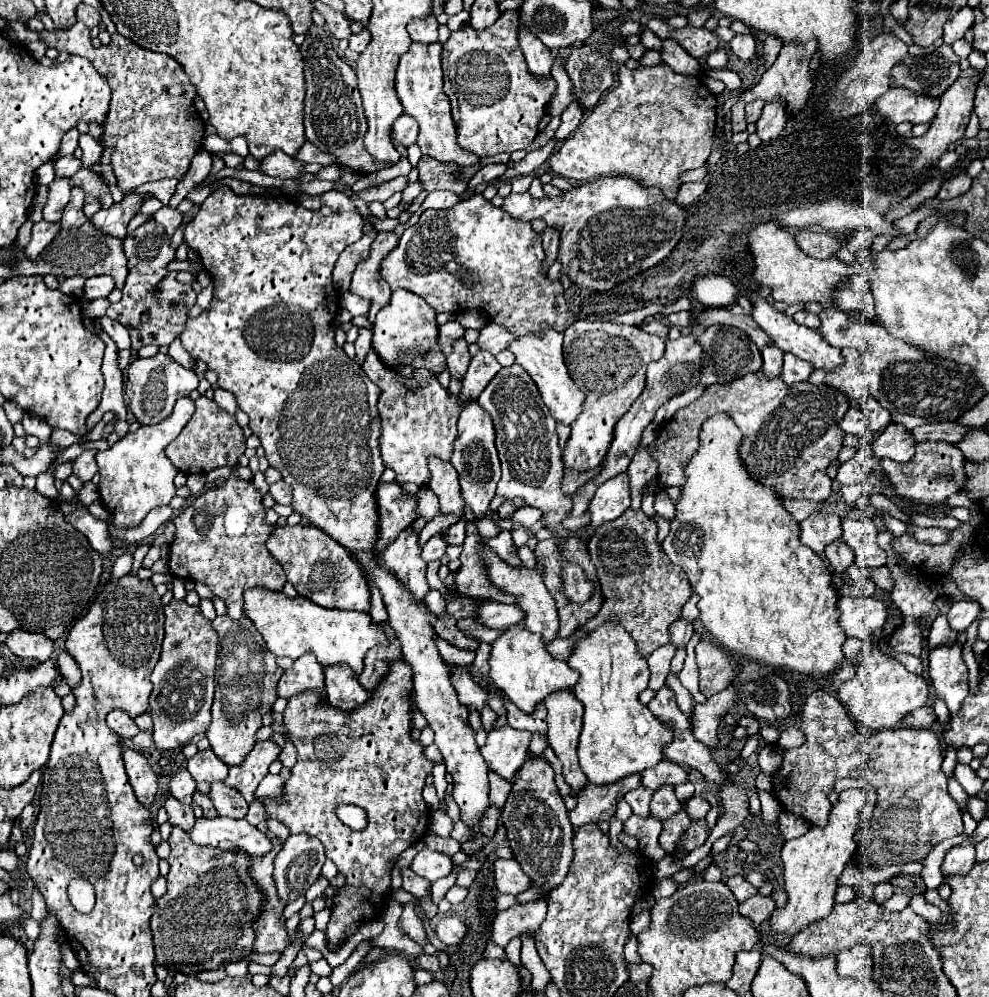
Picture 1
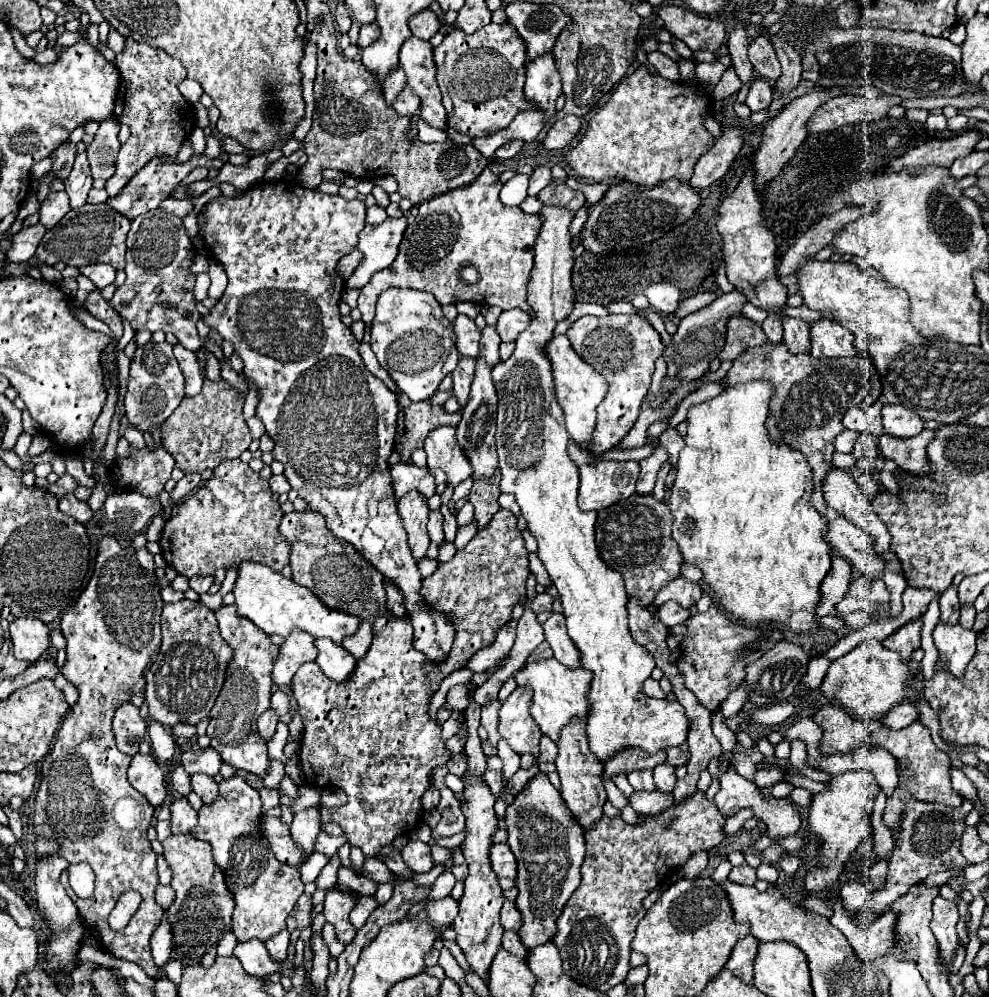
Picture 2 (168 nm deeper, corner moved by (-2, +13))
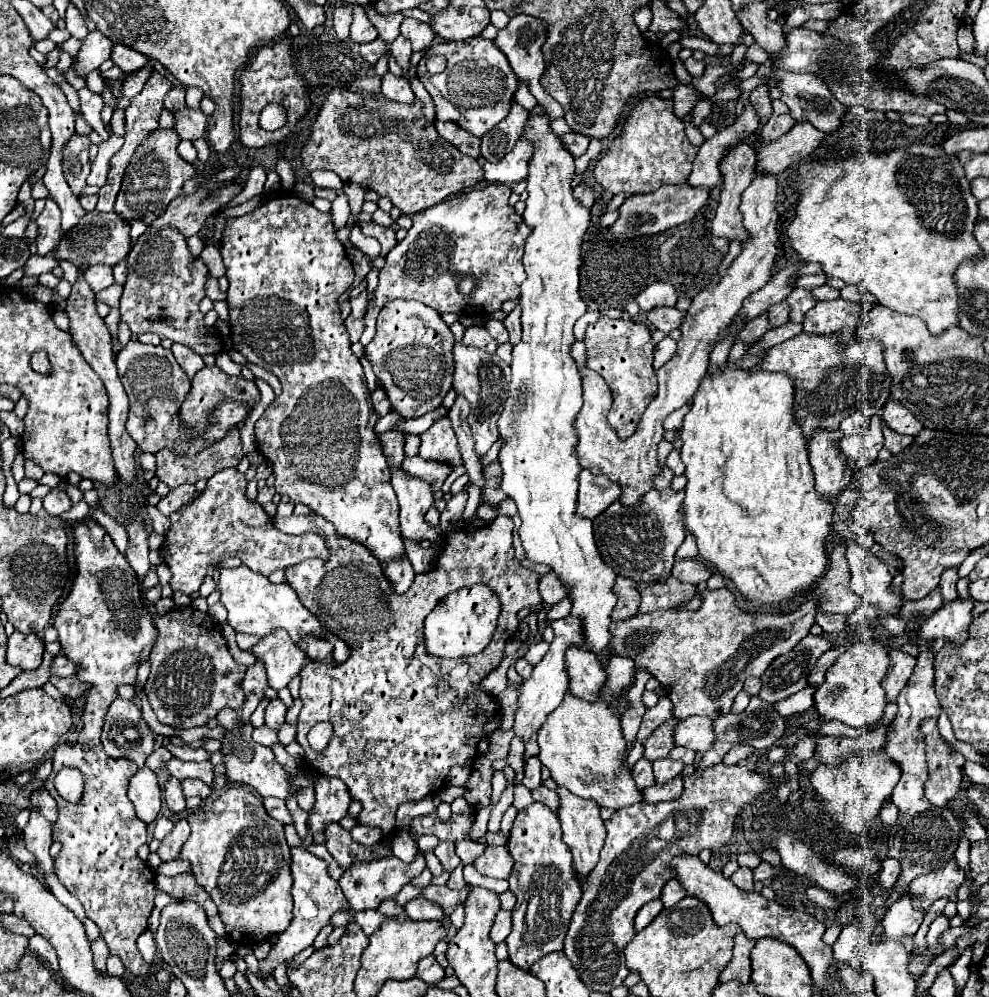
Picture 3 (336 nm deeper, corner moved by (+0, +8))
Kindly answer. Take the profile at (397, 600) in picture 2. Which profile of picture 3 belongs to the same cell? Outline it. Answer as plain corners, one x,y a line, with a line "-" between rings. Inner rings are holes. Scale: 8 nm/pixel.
406,554
400,560
390,560
390,564
386,564
384,572
386,572
388,580
394,584
396,592
406,592
410,588
410,584
414,582
414,576
416,576

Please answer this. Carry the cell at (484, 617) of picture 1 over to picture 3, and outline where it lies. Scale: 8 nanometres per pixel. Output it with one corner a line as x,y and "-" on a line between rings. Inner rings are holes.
564,598
564,600
560,600
558,604
552,606
552,610
550,610
550,614
548,614
548,620
566,618
566,616
570,614
570,610
572,610
572,598

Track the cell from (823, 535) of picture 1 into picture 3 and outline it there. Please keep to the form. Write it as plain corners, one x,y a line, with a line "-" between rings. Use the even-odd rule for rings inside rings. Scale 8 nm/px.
848,540
846,542
846,560
848,560
848,570
850,570
850,590
854,590
866,604
876,606
880,610
880,616
898,616
898,608
902,606
900,596
892,590
892,576
886,568
886,564
882,564
870,550
862,548
858,542

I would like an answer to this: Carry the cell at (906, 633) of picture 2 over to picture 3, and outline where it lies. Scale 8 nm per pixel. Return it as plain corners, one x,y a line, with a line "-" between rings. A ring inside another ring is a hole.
892,650
890,652
890,668
888,674
882,682
886,690
886,702
896,702
900,690
906,686
912,670
916,666
916,658
910,654
904,654
902,650

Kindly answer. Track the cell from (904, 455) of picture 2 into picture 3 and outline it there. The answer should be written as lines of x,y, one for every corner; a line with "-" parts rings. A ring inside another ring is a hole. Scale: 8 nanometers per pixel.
882,422
882,432
884,432
884,440
886,440
886,442
884,442
884,448
888,448
892,454
902,452
902,450
912,442
910,436
902,436
902,434
890,430
884,422

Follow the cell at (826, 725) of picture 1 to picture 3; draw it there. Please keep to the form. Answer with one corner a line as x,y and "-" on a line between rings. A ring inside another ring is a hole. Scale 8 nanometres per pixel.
926,718
922,722
922,732
926,734
926,758
928,758
928,780
926,798
934,806
946,806
960,788
964,756
948,746
938,730
936,718

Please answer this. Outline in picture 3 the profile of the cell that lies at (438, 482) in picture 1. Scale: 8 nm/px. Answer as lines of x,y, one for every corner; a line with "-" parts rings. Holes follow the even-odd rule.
442,416
436,420
422,436
420,436
420,456
424,460
440,460
450,462
454,468
462,464
462,458
458,454
458,444
454,430
450,426
450,420

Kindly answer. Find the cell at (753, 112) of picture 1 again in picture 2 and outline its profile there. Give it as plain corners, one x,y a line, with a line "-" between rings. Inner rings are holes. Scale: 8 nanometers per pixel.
756,79
746,97
746,105
750,107
750,111
762,111
768,109
770,103
772,103
772,83
764,79

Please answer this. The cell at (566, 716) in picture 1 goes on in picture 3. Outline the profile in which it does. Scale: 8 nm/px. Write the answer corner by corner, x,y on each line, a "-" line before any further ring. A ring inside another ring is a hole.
558,788
558,794
560,794
560,810
558,810
558,818
560,818
560,824
562,824
562,830
564,830
564,842
566,846
570,846
570,852
572,852
572,866
574,866
574,874
576,878
582,882
588,878
588,874
594,870
594,866
598,864
600,860
600,850
604,846
604,836
606,836
606,830
604,830
604,822
600,818
600,806
596,802
590,802
590,800
584,800
584,798
578,798
570,792
566,792
564,788

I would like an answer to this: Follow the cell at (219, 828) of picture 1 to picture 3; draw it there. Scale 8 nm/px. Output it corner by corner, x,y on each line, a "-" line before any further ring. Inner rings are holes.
292,848
292,876
294,876
294,888
292,888
292,896
294,896
294,918
292,924
280,934
278,942
272,946
270,954
260,962
260,976
272,976
274,968
282,962
292,960
298,952
302,952
306,946
312,946
314,938
318,936
318,932
330,924
332,914
336,912
344,912
348,910
348,902
338,886
336,880
330,878
328,874
328,864
316,856
312,856
310,852
302,850
302,848

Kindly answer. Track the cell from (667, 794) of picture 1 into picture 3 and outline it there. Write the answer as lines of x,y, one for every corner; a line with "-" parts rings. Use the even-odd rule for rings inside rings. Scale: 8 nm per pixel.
660,758
654,762
654,774
656,774
656,782
668,782
670,778
674,778
676,774
682,772
682,762
678,760
670,760
670,758

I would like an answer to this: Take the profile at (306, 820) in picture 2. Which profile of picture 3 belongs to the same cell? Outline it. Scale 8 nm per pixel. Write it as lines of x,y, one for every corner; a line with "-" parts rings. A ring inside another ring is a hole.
320,776
316,780
316,806
310,812
308,824
312,826
312,832
322,832
326,822
338,822
348,814
352,796
348,792
348,786
330,776

